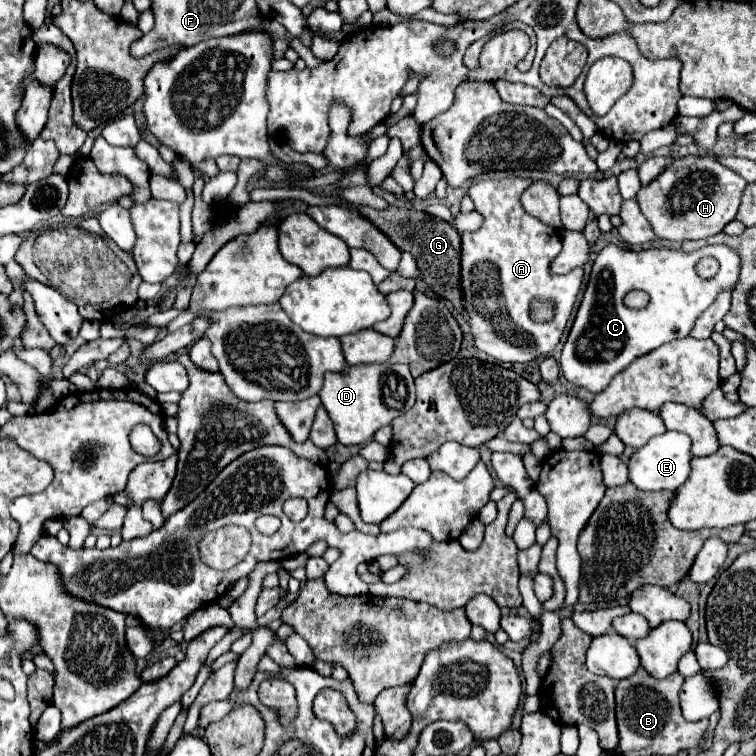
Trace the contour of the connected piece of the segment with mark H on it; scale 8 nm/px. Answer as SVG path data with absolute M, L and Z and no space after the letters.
M712 156L674 158L670 166L636 194L640 212L650 222L654 234L664 240L698 240L718 234L736 218L746 180L722 166Z

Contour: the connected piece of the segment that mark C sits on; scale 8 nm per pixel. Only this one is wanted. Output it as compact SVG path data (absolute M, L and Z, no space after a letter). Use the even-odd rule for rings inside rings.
M608 244L592 264L582 304L560 356L564 378L594 394L602 392L612 376L624 370L636 356L652 352L670 340L686 338L696 316L716 302L722 290L734 290L740 278L740 266L740 254L726 244L704 246L692 252L666 246L636 252ZM702 256L714 256L720 262L720 280L708 282L698 278L694 266ZM632 290L644 290L650 296L646 308L636 310L624 304L624 296Z

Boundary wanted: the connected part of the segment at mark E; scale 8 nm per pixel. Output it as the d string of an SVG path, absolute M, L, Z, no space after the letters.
M664 432L654 436L646 446L634 450L628 460L628 478L640 490L676 490L690 474L690 438L680 432Z

